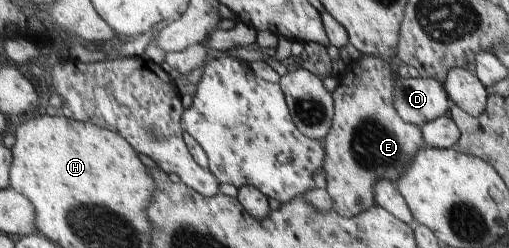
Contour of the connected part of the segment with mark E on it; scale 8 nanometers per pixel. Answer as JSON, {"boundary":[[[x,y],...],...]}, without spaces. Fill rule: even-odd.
{"boundary":[[[364,56],[358,62],[346,64],[345,69],[338,74],[338,85],[333,91],[335,99],[335,119],[332,129],[324,139],[326,146],[326,161],[323,172],[326,175],[327,190],[334,198],[334,209],[340,215],[348,218],[371,210],[377,203],[374,195],[374,185],[378,179],[388,179],[396,182],[401,177],[402,169],[408,169],[417,153],[428,147],[421,126],[405,122],[400,117],[395,104],[396,71],[382,59],[382,56]]]}

